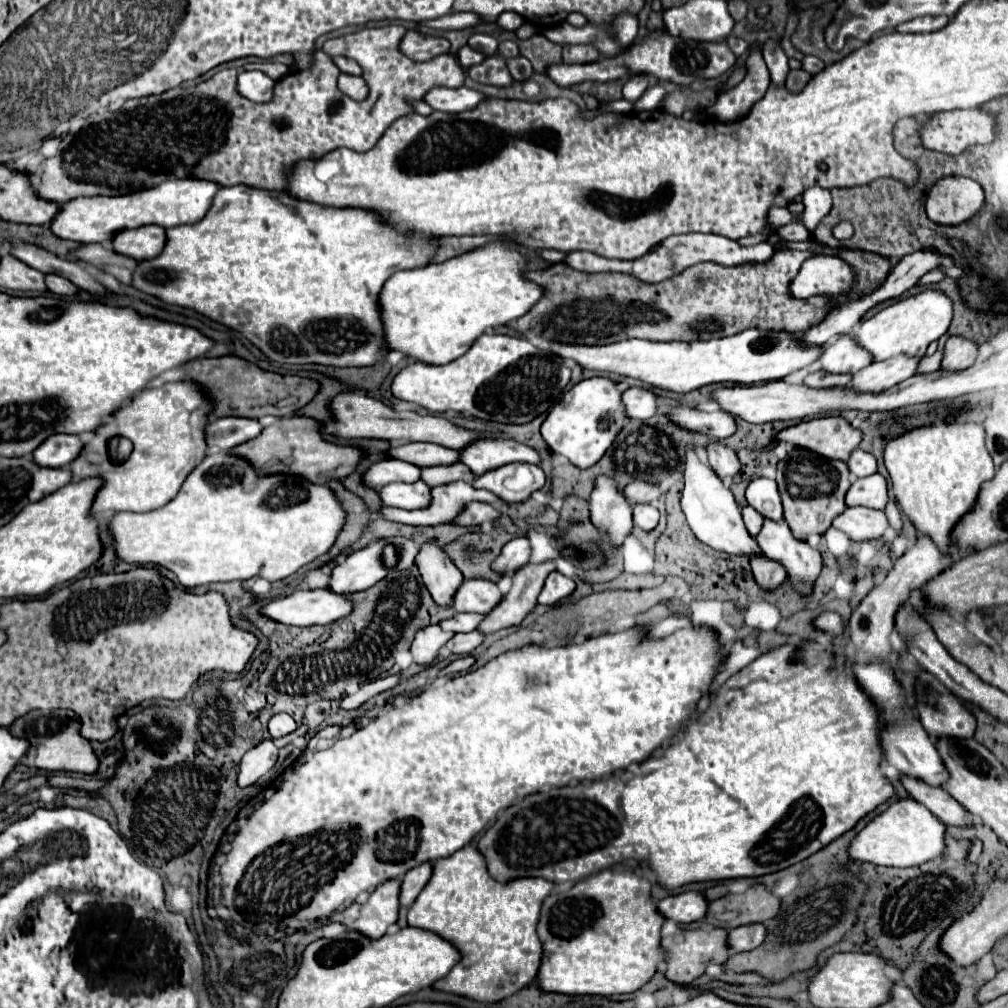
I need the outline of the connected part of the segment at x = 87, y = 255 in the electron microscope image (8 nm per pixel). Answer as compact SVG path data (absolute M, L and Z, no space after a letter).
M88 244L88 246L82 246L76 256L84 262L90 262L94 264L96 268L112 274L114 278L118 278L120 282L124 284L130 284L132 282L132 274L138 266L138 262L134 262L132 258L128 256L120 256L118 252L102 246L102 244Z

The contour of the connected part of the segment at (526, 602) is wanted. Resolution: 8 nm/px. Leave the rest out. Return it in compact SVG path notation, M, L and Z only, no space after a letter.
M540 562L540 564L524 564L512 576L512 588L504 596L502 604L494 608L494 612L486 614L478 630L484 634L492 634L496 630L520 624L526 614L536 606L536 598L544 586L544 580L550 572L556 570L554 562Z

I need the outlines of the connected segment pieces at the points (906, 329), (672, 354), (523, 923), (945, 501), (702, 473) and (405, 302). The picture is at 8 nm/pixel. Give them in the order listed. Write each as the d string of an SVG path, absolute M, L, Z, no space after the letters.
M922 288L918 294L902 298L886 306L884 310L876 312L860 326L854 338L858 340L858 344L870 350L876 362L886 360L890 356L898 356L902 352L912 356L924 356L928 344L938 340L948 330L952 314L954 314L954 304L946 292L936 288Z
M748 328L734 336L716 338L716 340L694 340L694 342L622 340L604 346L550 342L550 348L554 354L562 358L576 360L582 368L632 376L654 388L666 388L682 394L714 382L760 384L760 382L780 380L804 366L810 366L824 352L824 346L804 344L802 334L794 334L786 330L760 330L760 328Z
M474 844L460 848L458 852L454 852L454 856L446 856L446 860L436 860L430 882L424 886L424 890L408 912L408 924L436 932L438 936L450 940L460 950L462 960L454 968L454 976L438 980L434 988L456 992L482 1002L498 1002L526 986L540 968L542 942L538 938L536 926L542 904L552 894L554 886L556 884L544 878L514 878L504 884L496 882L488 872L484 854Z
M938 422L912 428L886 444L884 464L890 472L892 490L902 512L912 520L920 534L930 536L940 550L956 556L966 556L956 546L950 546L948 534L966 510L972 508L978 488L990 480L996 466L986 450L986 432L974 422Z
M692 444L686 446L686 486L682 492L682 512L686 514L688 526L694 530L696 538L704 544L730 554L754 556L760 552L756 542L746 532L740 508L730 488L724 486L722 478L718 478L718 474L708 466L706 458L698 454Z
M494 240L482 248L474 248L440 264L396 272L382 288L382 320L386 326L386 346L400 350L416 360L430 364L446 364L466 354L486 328L496 328L524 316L544 294L540 284L526 278L528 256L520 252L514 240Z

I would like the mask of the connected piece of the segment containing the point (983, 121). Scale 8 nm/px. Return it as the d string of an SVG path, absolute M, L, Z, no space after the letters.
M980 108L932 114L920 136L922 144L930 150L960 154L972 144L994 140L994 118Z

